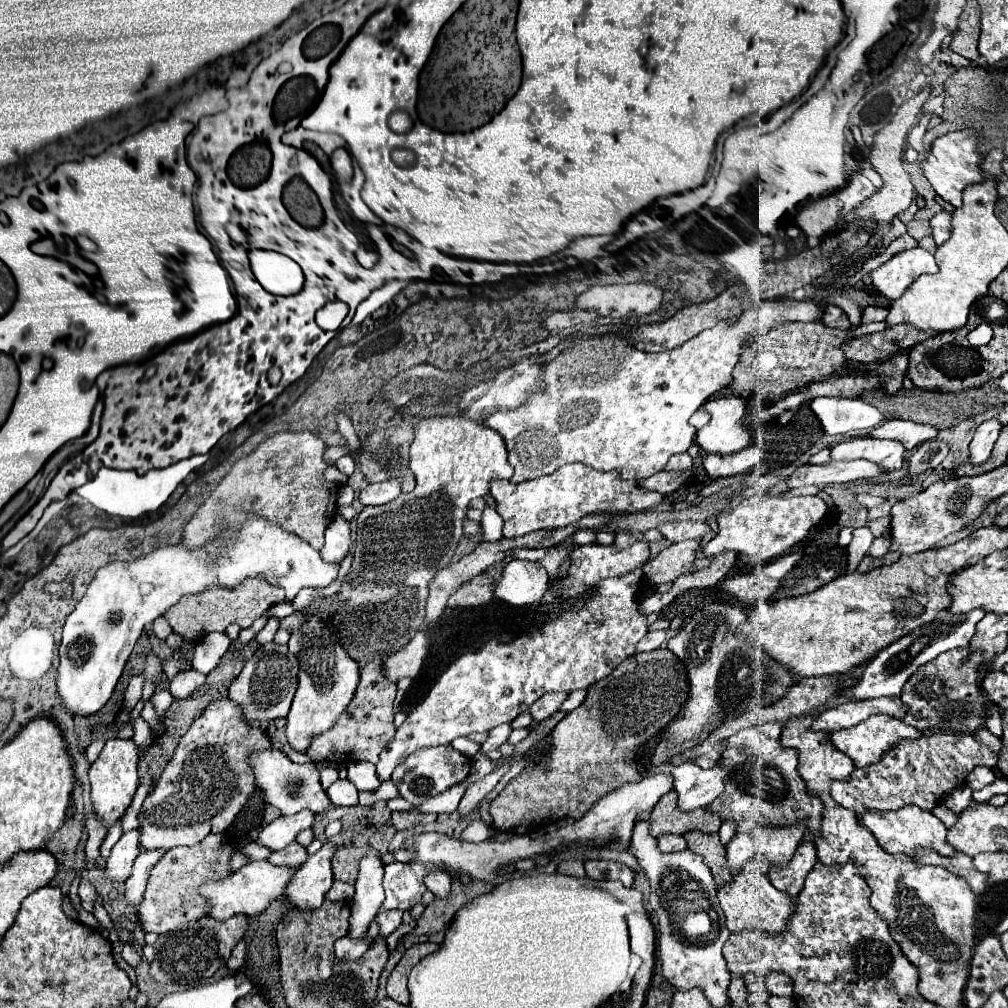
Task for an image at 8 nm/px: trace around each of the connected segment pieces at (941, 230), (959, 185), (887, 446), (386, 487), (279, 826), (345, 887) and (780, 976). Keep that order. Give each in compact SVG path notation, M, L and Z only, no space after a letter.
M940 211L938 215L932 217L930 227L932 227L932 237L934 237L936 245L942 245L950 237L950 219L952 219L952 215L948 211Z
M960 129L960 131L946 133L932 143L932 149L930 149L922 169L924 169L926 179L932 183L932 187L936 189L938 195L944 201L948 201L950 205L960 207L964 189L968 185L976 185L976 183L984 181L980 161L982 161L982 153L978 151L978 133L974 129Z
M856 437L846 439L832 447L832 461L848 461L848 459L870 459L878 463L882 469L900 469L904 463L904 445L900 441L874 439L874 437Z
M390 479L390 481L384 481L384 483L370 483L366 489L360 491L358 501L362 505L390 503L392 499L396 499L400 495L400 485L402 485L402 481L398 481L398 479Z
M304 809L300 813L296 813L296 815L278 817L258 833L256 843L268 847L270 851L280 851L280 849L284 849L286 845L290 845L296 839L298 831L310 829L312 821L314 821L314 813L304 811Z
M334 881L332 889L326 895L326 899L330 901L352 901L352 897L354 897L354 887L344 881Z
M770 973L766 979L768 991L770 995L778 995L778 997L794 997L794 985L792 979L784 973Z

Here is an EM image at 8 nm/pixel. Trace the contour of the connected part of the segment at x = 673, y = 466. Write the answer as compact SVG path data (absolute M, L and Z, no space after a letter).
M680 453L680 455L672 455L666 469L670 471L684 471L684 469L690 469L692 467L692 457L688 453Z

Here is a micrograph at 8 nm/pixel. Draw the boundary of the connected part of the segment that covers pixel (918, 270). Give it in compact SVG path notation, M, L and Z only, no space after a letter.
M922 247L906 249L872 271L872 285L890 301L898 299L906 287L924 273L936 273L934 255Z

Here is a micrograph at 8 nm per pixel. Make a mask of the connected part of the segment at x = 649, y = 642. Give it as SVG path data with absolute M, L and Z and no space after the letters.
M648 631L646 637L638 643L636 653L644 653L644 651L654 651L658 647L662 647L666 641L666 631Z

